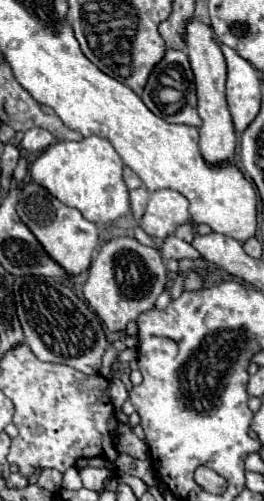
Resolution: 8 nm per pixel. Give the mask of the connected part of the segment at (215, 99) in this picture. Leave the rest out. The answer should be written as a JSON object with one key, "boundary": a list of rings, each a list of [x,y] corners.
{"boundary":[[[190,19],[184,27],[184,43],[186,43],[186,55],[190,59],[192,71],[194,71],[194,81],[196,81],[196,93],[198,93],[198,113],[202,117],[202,127],[200,127],[200,151],[202,157],[208,163],[220,163],[220,161],[230,161],[234,157],[236,149],[236,135],[234,135],[234,125],[232,117],[226,105],[226,95],[224,95],[224,83],[226,83],[226,59],[222,55],[222,49],[218,41],[214,39],[214,31],[210,25],[200,23],[196,19]]]}

